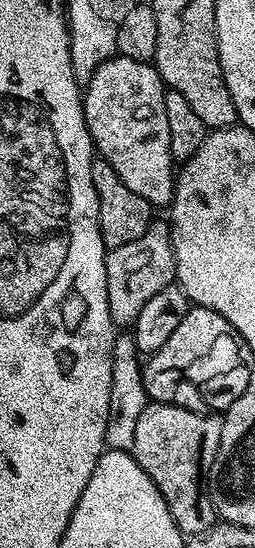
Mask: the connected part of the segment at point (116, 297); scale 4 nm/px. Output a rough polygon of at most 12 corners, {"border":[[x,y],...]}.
{"border":[[167,220],[107,250],[113,326],[135,326],[142,307],[173,284]]}

